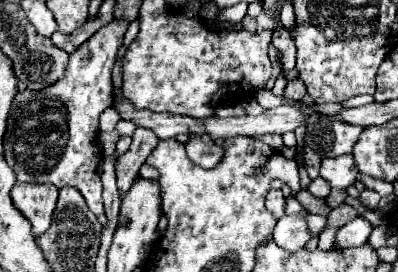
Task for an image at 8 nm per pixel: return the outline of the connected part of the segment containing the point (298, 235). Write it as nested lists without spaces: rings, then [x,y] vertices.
[[[296,214],[296,216],[282,216],[274,228],[274,242],[288,250],[288,252],[296,252],[302,250],[306,246],[306,242],[312,238],[312,234],[308,232],[306,226],[306,218],[304,214]]]

